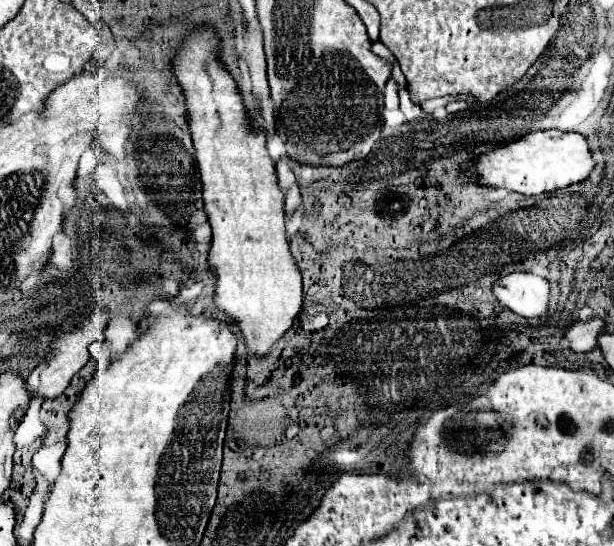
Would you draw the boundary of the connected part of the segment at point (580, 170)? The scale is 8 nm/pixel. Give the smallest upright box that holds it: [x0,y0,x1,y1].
[469,130,593,196]

